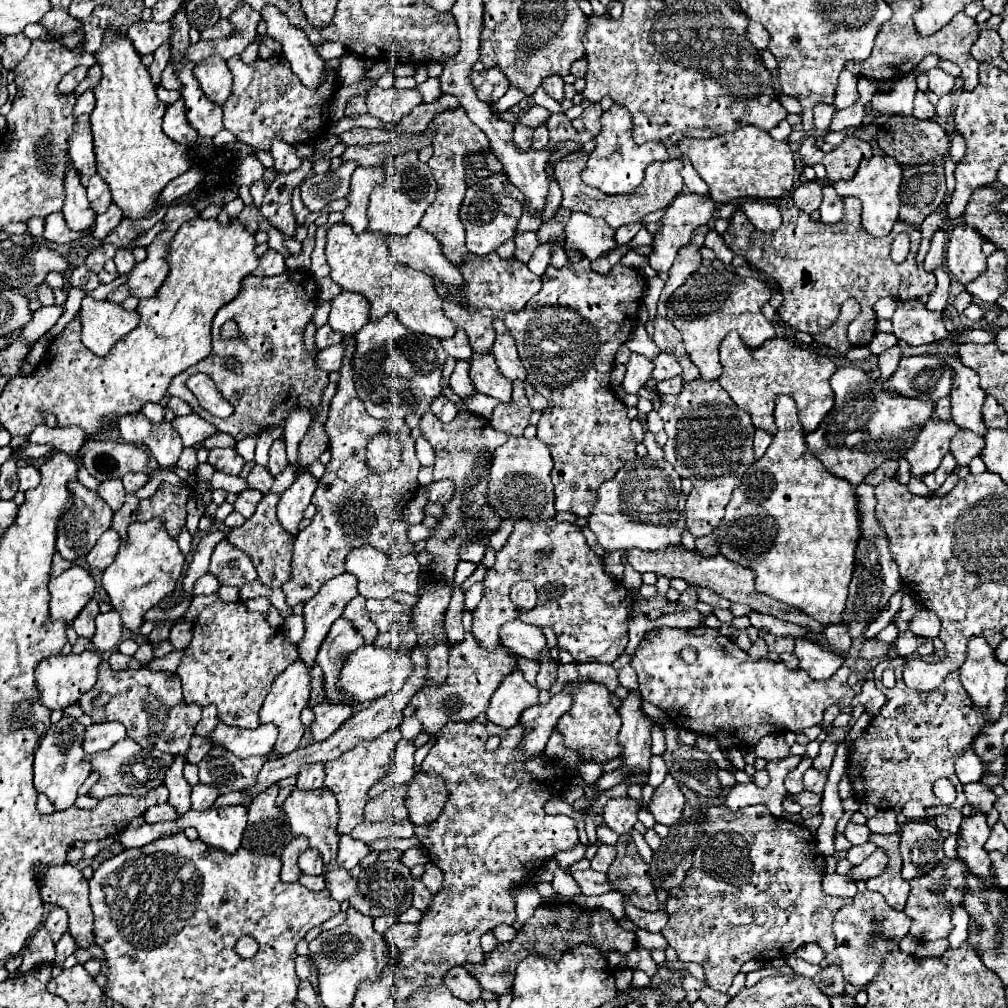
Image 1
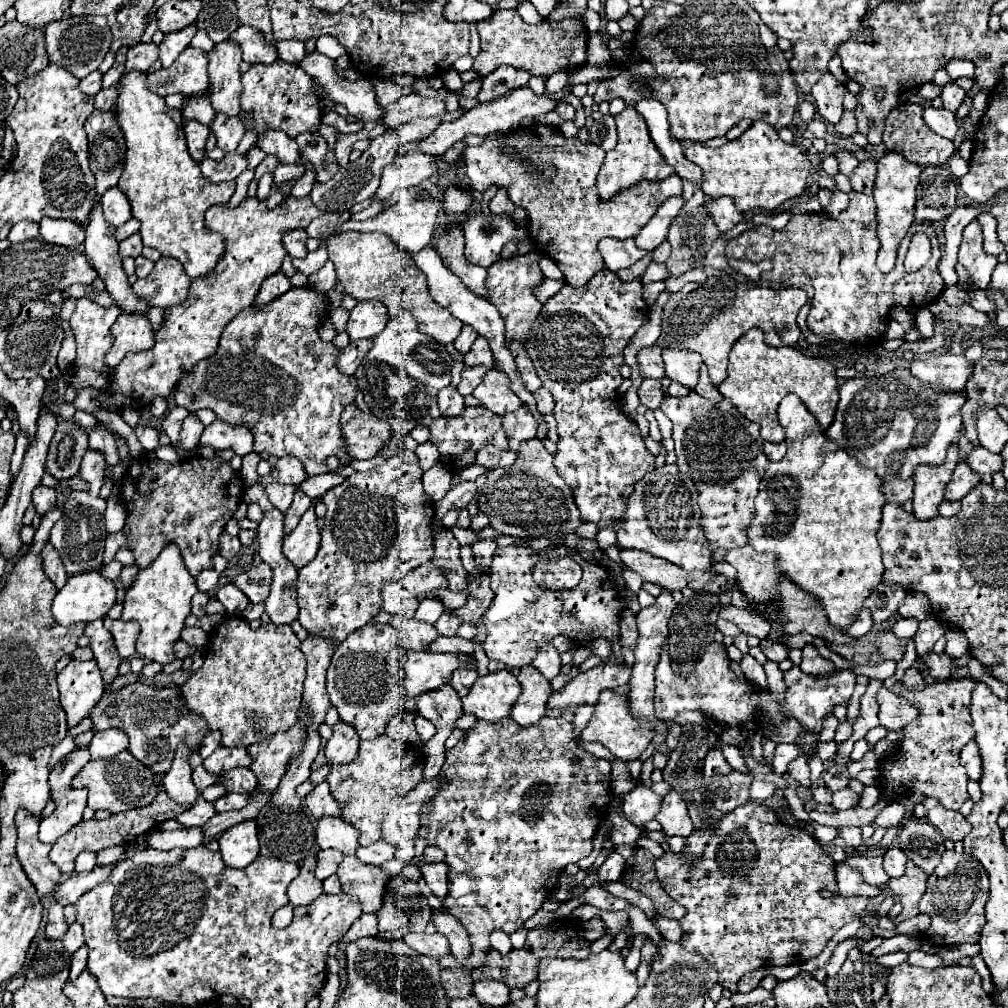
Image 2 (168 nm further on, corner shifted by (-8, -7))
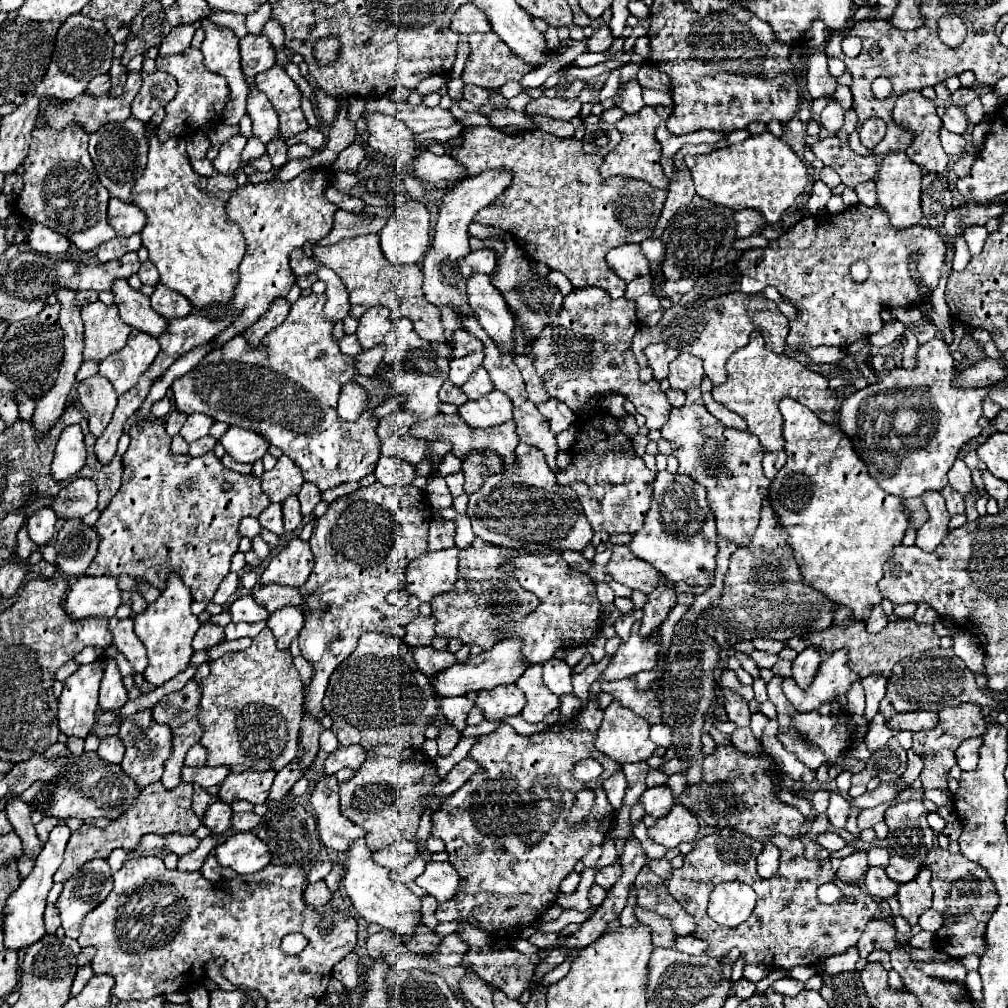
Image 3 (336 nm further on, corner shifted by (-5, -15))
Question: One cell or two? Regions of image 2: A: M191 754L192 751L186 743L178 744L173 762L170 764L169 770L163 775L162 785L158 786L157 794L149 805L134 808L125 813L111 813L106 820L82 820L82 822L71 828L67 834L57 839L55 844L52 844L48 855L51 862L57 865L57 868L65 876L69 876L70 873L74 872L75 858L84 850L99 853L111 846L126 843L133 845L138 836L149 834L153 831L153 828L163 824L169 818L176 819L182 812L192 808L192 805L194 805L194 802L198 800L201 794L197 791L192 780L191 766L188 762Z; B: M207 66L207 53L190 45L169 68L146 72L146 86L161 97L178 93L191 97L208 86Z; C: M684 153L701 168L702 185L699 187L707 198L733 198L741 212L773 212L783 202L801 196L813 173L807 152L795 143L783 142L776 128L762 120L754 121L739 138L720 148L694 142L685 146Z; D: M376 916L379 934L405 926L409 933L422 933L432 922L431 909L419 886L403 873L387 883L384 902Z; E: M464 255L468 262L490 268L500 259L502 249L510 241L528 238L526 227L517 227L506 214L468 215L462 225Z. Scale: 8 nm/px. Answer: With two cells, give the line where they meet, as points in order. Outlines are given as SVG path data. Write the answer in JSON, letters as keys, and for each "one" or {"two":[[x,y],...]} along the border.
{"A":{"two":[[162,785],[163,789],[172,799],[179,803],[191,805]]},"B":"one","C":"one","D":"one","E":"one"}

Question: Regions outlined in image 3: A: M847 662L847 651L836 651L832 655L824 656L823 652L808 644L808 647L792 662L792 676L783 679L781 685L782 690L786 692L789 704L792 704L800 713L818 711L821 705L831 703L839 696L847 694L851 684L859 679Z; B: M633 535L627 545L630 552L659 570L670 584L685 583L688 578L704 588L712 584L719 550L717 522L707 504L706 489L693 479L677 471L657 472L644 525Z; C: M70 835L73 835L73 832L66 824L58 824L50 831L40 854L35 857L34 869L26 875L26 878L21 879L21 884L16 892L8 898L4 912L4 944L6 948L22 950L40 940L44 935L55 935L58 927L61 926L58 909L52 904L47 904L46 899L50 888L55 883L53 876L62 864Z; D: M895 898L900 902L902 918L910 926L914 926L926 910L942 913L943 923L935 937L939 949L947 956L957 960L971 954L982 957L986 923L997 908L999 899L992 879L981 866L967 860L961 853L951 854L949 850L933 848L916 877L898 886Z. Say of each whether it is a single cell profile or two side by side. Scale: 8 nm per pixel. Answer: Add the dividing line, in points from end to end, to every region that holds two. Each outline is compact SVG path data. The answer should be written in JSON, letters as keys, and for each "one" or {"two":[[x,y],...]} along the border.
{"A":{"two":[[824,656],[817,667],[815,676],[806,687],[800,687],[791,676]]},"B":"one","C":{"two":[[47,904],[42,915],[45,934]]},"D":{"two":[[925,865],[931,873],[929,880],[929,886],[932,891],[931,908]]}}

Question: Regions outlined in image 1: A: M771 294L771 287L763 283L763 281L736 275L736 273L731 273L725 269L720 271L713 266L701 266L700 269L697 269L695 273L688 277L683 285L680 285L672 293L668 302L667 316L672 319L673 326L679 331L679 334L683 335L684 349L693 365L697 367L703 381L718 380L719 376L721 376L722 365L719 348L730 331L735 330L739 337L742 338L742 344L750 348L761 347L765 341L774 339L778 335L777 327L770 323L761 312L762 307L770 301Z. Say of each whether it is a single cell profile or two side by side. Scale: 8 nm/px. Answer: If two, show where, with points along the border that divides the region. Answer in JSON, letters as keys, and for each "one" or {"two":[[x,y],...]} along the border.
{"A":"one"}

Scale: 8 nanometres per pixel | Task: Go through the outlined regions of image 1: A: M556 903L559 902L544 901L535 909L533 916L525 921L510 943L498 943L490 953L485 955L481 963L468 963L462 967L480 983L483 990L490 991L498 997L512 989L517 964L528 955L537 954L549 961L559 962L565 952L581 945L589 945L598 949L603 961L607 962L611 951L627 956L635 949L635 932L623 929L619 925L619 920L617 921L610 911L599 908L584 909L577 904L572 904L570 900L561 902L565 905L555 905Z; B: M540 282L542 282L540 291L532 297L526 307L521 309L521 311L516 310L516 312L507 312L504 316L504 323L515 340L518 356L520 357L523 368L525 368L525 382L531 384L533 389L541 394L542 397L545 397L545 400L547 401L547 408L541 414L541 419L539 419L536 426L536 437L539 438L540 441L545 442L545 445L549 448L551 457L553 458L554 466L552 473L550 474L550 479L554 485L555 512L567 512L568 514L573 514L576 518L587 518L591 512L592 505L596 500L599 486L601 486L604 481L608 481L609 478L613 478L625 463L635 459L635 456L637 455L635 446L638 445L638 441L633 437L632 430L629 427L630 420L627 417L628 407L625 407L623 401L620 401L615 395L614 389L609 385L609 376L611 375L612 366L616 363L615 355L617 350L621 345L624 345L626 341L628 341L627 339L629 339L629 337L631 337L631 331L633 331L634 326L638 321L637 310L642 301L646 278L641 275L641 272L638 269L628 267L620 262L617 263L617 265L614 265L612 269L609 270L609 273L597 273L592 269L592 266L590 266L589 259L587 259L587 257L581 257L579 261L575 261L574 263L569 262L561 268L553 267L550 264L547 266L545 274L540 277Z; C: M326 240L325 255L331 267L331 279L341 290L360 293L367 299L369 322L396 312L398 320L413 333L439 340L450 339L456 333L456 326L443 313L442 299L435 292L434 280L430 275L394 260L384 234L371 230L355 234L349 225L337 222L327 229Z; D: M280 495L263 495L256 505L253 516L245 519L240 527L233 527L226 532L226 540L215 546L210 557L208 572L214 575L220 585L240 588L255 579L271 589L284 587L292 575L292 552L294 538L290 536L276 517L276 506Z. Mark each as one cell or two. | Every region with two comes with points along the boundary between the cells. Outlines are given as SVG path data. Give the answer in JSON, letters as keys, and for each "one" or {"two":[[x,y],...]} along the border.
{"A":"one","B":"one","C":"one","D":{"two":[[225,540],[248,556],[254,567],[256,578]]}}

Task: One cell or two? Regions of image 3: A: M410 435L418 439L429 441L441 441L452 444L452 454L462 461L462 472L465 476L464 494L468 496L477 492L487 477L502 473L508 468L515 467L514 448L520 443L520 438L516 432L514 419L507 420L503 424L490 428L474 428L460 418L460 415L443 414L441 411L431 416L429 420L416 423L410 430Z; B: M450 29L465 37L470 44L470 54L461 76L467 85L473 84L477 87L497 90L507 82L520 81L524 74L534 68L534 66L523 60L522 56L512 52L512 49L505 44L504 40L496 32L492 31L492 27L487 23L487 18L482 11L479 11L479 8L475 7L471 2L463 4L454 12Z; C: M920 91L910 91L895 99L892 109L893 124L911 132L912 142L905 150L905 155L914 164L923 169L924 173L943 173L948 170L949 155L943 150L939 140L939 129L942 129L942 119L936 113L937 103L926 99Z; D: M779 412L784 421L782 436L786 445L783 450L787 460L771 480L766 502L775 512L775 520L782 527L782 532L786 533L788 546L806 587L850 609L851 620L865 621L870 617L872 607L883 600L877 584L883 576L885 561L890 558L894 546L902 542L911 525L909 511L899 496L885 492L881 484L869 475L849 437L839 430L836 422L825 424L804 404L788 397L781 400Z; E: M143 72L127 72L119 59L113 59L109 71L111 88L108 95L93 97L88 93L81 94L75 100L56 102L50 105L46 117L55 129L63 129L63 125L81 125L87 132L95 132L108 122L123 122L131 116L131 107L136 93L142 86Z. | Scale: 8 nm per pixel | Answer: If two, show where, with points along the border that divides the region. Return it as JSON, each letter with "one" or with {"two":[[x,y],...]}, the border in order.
{"A":{"two":[[463,461],[472,451],[488,450],[494,452],[499,457],[504,468]]},"B":{"two":[[491,31],[473,32],[464,36]]},"C":"one","D":"one","E":{"two":[[127,72],[122,92],[113,97],[106,95]]}}

